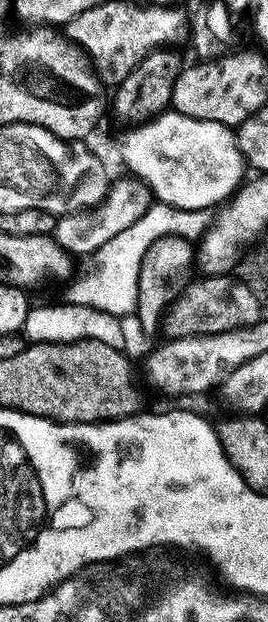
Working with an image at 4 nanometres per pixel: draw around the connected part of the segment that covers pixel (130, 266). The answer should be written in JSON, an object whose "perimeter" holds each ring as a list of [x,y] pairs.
{"perimeter":[[[160,201],[152,202],[148,210],[133,225],[114,235],[95,252],[93,260],[97,263],[97,282],[88,289],[86,295],[84,285],[77,284],[73,289],[74,295],[67,299],[68,304],[92,307],[118,317],[134,314],[137,307],[139,271],[151,245],[166,237],[178,237],[189,243],[196,242],[207,232],[212,220],[212,212],[207,209],[179,210]]]}

